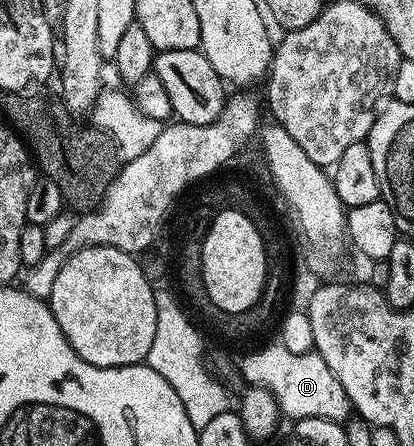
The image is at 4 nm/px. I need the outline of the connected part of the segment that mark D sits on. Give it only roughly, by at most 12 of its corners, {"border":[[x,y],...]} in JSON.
{"border":[[280,343],[239,361],[286,418],[348,422],[343,383],[317,352]]}

